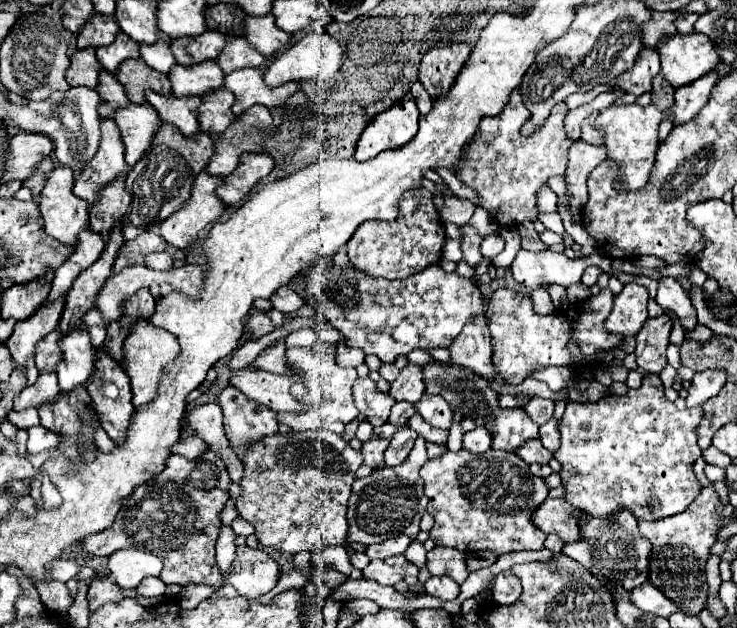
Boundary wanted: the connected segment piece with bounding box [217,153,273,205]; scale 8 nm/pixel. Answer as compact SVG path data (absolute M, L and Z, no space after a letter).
M243 153L237 169L231 175L227 175L223 179L223 185L217 189L219 199L225 205L235 205L251 191L251 187L259 179L267 177L271 169L273 169L273 159L267 153Z

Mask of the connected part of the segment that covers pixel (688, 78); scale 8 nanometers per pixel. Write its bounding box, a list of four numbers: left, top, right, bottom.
[657,33,721,87]

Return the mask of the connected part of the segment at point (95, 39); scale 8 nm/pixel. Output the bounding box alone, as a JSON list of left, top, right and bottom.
[77,13,119,49]

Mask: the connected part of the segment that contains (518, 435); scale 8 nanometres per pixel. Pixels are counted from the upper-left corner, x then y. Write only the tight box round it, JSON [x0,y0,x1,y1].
[425,363,539,451]

